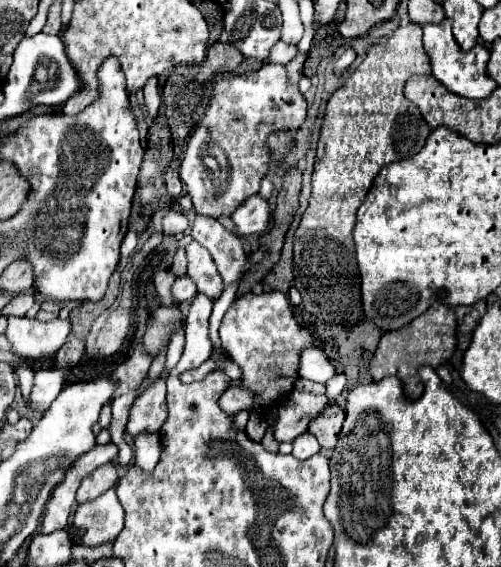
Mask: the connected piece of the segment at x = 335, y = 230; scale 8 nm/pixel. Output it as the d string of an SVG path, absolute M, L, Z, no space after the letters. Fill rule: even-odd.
M414 22L400 26L392 36L376 42L368 50L364 62L348 78L348 82L342 88L338 88L326 104L312 174L312 196L294 234L294 286L302 294L304 310L310 312L316 318L316 322L354 324L362 318L360 280L352 242L356 210L362 204L366 192L370 190L378 170L382 170L382 166L390 162L402 160L404 154L406 158L418 154L428 134L432 132L432 128L424 122L418 106L404 96L404 84L412 74L430 74L430 60L422 48L422 28Z

